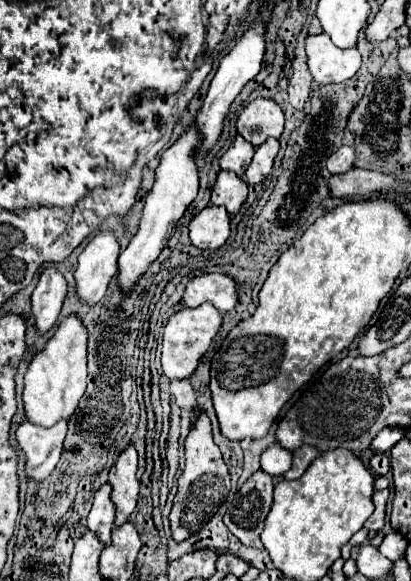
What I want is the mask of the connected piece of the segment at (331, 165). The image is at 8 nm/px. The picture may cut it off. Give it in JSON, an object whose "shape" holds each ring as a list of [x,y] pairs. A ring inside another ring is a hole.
{"shape":[[[339,147],[329,159],[327,159],[327,169],[331,175],[347,173],[353,167],[355,161],[355,151],[351,147]]]}

